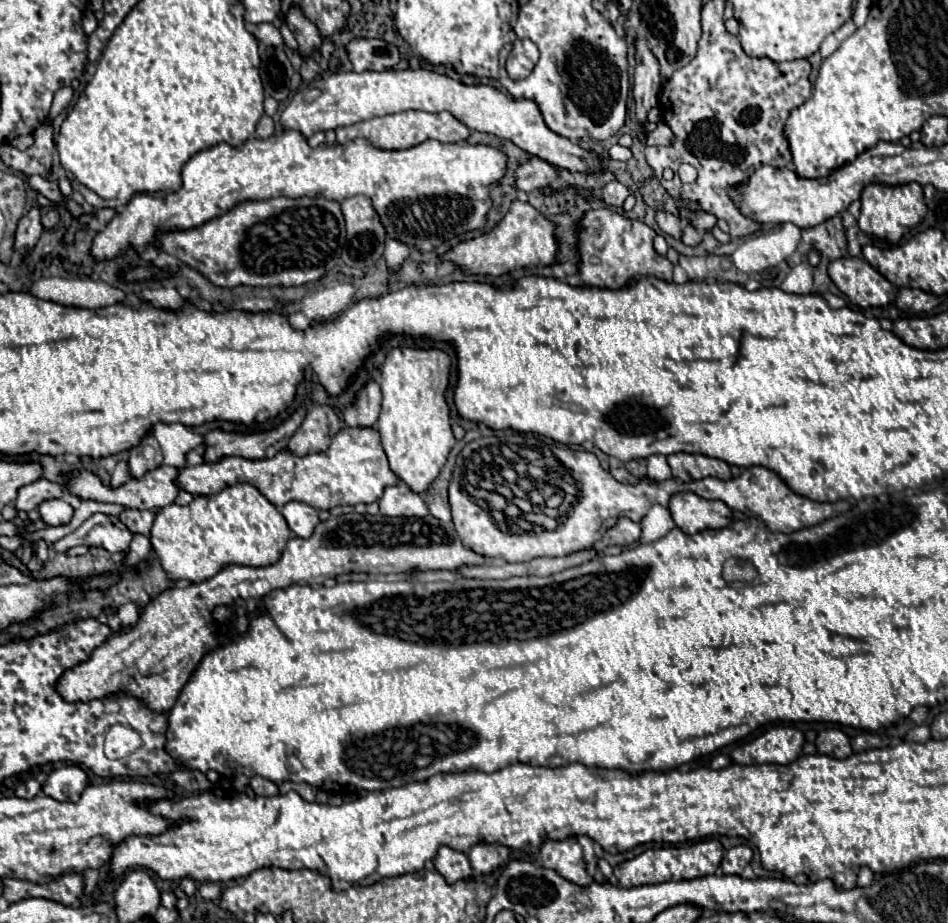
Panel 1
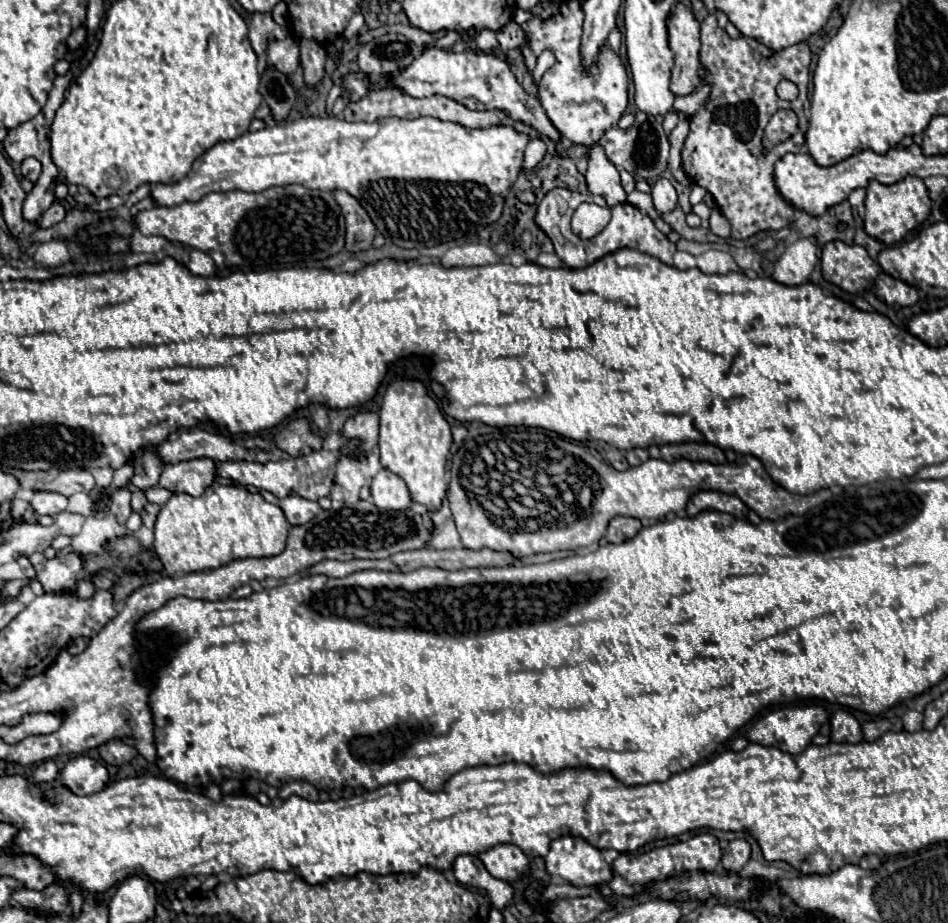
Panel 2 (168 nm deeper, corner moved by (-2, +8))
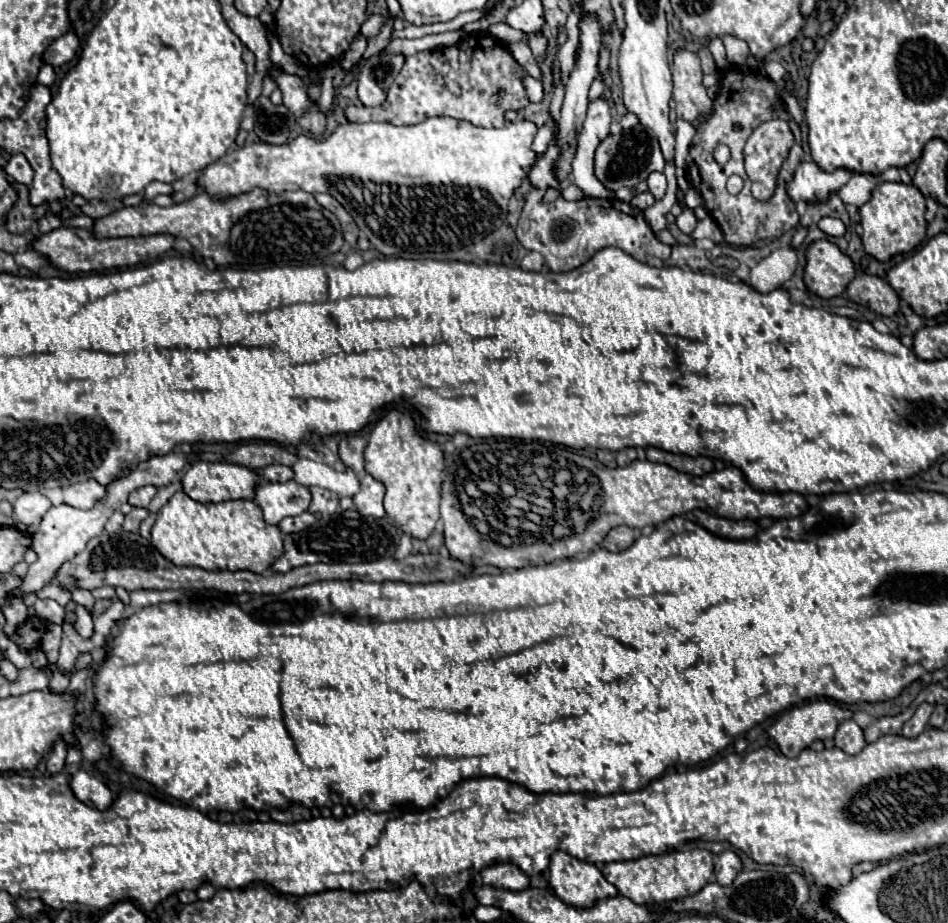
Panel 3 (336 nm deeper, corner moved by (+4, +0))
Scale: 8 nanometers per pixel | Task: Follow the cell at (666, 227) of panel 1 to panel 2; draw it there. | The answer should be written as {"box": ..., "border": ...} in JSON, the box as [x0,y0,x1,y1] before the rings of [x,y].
{"box":[651,178,677,214],"border":[[[659,178],[655,182],[655,186],[651,190],[651,198],[653,198],[653,204],[655,204],[657,212],[661,212],[661,214],[669,214],[669,212],[673,212],[677,208],[675,188],[665,178]]]}

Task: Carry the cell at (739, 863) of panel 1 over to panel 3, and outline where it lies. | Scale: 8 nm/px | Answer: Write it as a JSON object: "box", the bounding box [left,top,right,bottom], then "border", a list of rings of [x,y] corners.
{"box":[715,850,743,886],"border":[[[725,850],[725,852],[719,856],[717,864],[715,864],[715,878],[717,878],[719,884],[727,886],[727,884],[731,884],[731,880],[735,880],[735,876],[737,876],[741,870],[743,870],[741,858],[739,858],[735,852]]]}

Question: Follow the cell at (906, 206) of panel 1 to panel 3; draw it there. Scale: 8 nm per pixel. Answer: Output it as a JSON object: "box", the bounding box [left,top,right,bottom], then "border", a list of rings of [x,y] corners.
{"box":[859,182,925,262],"border":[[[883,182],[875,186],[873,198],[859,208],[859,214],[863,226],[861,240],[865,252],[877,258],[879,262],[889,262],[897,254],[911,252],[925,238],[925,198],[913,184]]]}

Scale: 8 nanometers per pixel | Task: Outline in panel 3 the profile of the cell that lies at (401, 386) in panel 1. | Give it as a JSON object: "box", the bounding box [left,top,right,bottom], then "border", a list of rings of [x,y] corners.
{"box":[365,410,443,540],"border":[[[391,410],[377,422],[365,448],[365,470],[385,486],[385,512],[395,526],[413,538],[425,540],[435,530],[439,520],[439,492],[443,472],[443,452],[435,442],[427,442],[415,432],[413,420],[397,410]]]}

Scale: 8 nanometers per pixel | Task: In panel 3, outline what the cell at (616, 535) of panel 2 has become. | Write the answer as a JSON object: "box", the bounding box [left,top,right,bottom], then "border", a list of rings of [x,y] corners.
{"box":[601,526,637,552],"border":[[[617,526],[617,528],[613,528],[605,536],[605,540],[601,542],[601,546],[607,548],[607,550],[611,550],[611,552],[621,552],[621,550],[629,548],[635,542],[635,538],[637,538],[637,532],[633,528],[629,528],[629,526]]]}

